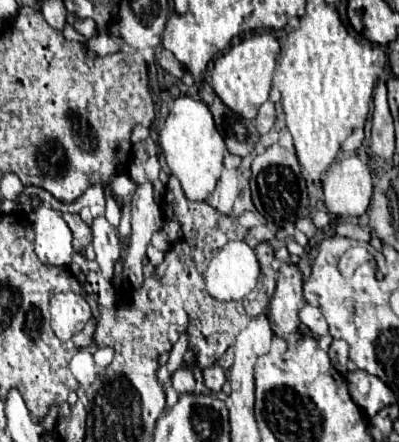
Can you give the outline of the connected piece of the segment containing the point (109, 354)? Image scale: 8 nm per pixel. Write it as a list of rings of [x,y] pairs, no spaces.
[[[99,347],[99,349],[93,353],[93,357],[95,357],[95,363],[97,363],[101,369],[105,369],[105,367],[113,361],[113,349],[111,349],[111,347]]]

